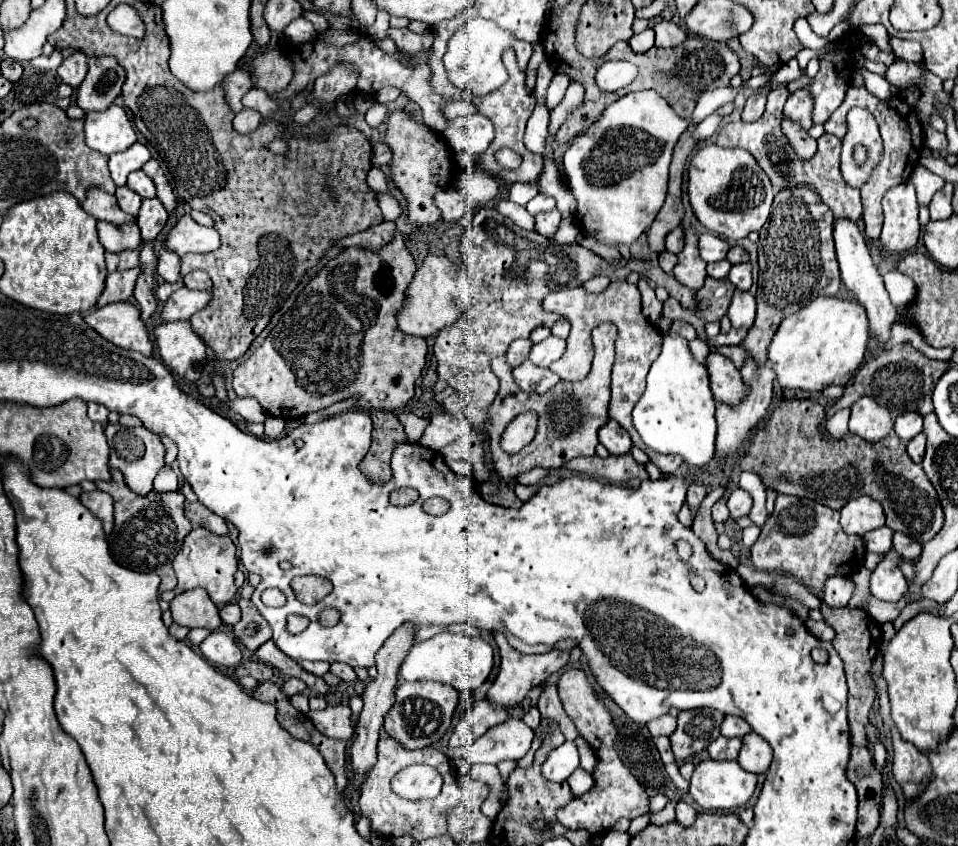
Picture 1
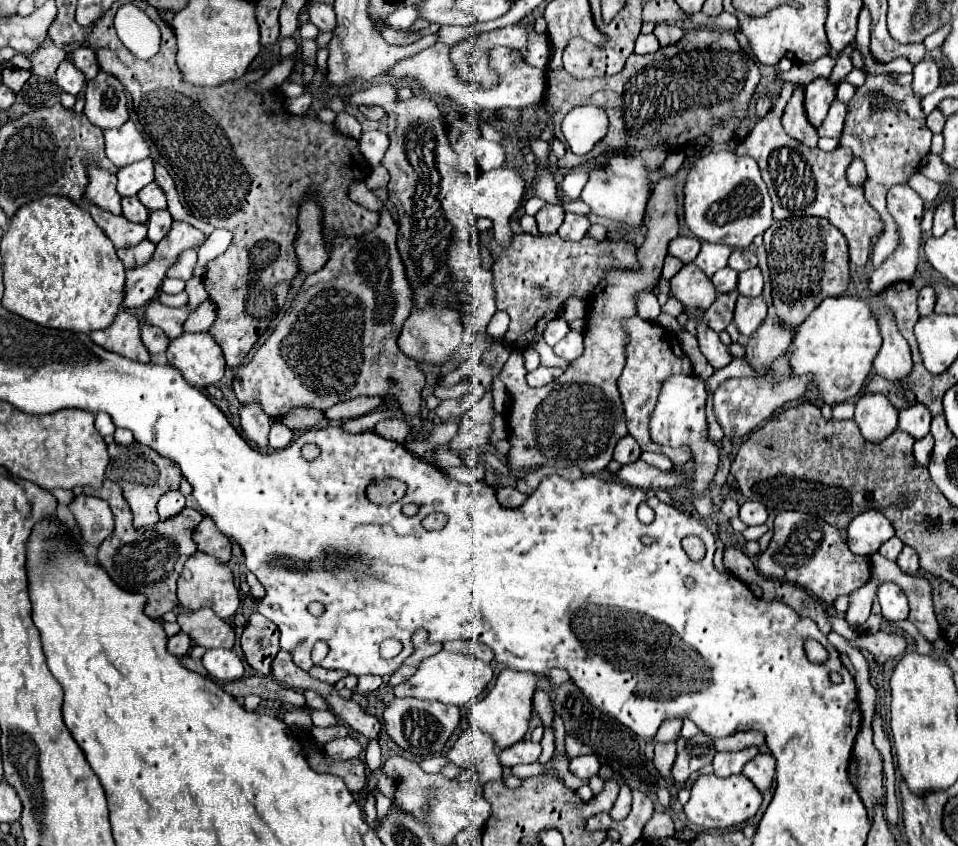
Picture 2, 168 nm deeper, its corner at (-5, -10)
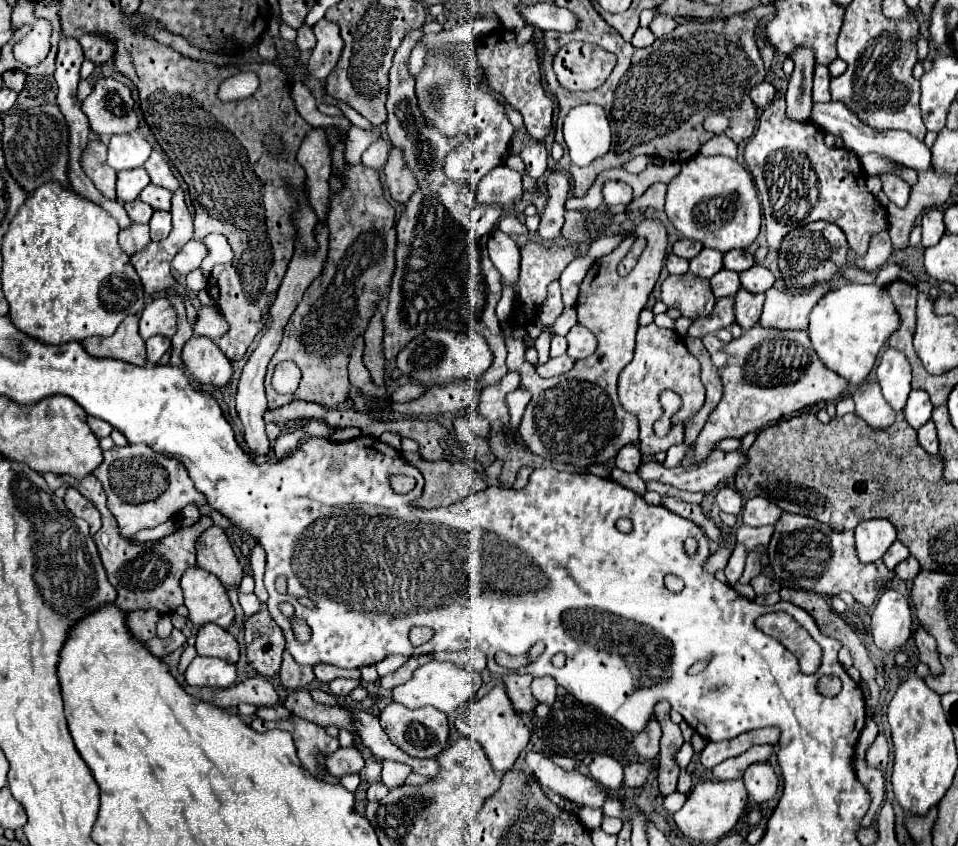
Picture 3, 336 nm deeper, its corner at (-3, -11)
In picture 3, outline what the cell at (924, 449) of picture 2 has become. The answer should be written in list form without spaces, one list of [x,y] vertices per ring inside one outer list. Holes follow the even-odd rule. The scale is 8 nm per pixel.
[[[929,420],[925,426],[921,426],[917,430],[919,434],[919,444],[929,452],[929,454],[937,454],[939,452],[939,440],[937,440],[937,430],[933,420]]]

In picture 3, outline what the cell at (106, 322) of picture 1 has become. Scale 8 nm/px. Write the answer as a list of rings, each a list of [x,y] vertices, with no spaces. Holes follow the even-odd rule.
[[[127,316],[117,332],[109,338],[91,336],[81,342],[81,346],[95,358],[117,358],[135,366],[145,364],[145,340],[137,332],[139,318]]]

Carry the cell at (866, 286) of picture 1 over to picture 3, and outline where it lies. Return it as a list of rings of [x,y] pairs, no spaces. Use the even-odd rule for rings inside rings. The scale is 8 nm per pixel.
[[[887,348],[877,366],[877,380],[883,388],[887,404],[897,412],[897,416],[901,416],[911,392],[911,368],[905,356],[893,348]]]

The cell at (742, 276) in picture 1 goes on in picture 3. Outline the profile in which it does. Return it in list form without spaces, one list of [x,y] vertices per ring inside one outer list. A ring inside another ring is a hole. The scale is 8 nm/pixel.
[[[759,264],[741,272],[741,286],[745,286],[749,292],[767,292],[773,286],[773,282],[775,282],[773,272]]]

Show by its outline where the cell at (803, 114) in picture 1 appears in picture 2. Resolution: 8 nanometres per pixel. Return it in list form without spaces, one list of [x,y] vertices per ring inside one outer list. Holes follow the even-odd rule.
[[[817,77],[805,89],[805,113],[809,123],[819,129],[829,111],[829,105],[835,99],[835,85],[829,83],[825,77]]]

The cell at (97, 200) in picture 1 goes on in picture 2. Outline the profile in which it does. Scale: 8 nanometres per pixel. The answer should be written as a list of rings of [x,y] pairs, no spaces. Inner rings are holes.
[[[89,167],[89,185],[85,191],[85,199],[89,199],[93,205],[113,213],[113,215],[121,215],[121,197],[117,195],[115,189],[117,177],[115,173],[97,169],[97,167]]]

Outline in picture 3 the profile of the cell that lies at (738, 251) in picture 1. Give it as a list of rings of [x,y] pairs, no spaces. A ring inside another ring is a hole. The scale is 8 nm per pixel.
[[[729,250],[723,256],[723,268],[733,270],[733,272],[749,270],[753,264],[755,264],[755,256],[749,254],[747,250]]]

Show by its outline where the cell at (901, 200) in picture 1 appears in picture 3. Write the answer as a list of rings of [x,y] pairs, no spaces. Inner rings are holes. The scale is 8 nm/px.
[[[881,172],[879,174],[879,180],[883,184],[883,192],[887,194],[887,198],[897,204],[897,206],[905,206],[907,200],[909,200],[909,192],[911,192],[911,186],[899,178],[897,174],[893,172]]]

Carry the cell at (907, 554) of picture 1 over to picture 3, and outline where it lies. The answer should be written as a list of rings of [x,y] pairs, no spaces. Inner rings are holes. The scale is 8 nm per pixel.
[[[909,556],[905,562],[897,564],[897,568],[895,568],[895,576],[901,578],[901,580],[913,580],[913,578],[919,574],[919,570],[921,570],[919,562],[917,562],[913,556]]]

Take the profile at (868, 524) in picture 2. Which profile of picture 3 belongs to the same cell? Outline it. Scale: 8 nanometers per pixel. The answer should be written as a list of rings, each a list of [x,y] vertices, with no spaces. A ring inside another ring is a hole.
[[[863,520],[855,528],[857,556],[863,564],[883,558],[887,548],[895,542],[895,526],[889,520]]]

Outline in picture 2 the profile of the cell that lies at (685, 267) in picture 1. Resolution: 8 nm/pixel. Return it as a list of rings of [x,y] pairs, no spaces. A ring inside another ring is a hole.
[[[685,265],[673,279],[671,279],[671,293],[687,307],[709,309],[715,301],[715,287],[711,279],[695,265]]]

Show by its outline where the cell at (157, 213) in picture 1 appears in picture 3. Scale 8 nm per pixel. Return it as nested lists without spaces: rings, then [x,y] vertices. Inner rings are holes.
[[[155,212],[153,218],[149,220],[151,226],[151,240],[159,242],[165,240],[171,232],[171,214],[169,212]]]

